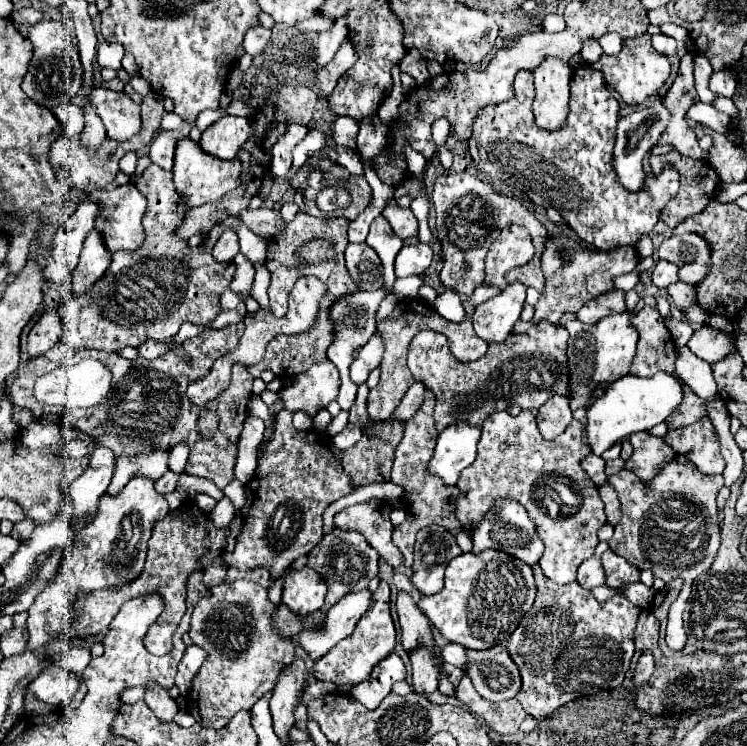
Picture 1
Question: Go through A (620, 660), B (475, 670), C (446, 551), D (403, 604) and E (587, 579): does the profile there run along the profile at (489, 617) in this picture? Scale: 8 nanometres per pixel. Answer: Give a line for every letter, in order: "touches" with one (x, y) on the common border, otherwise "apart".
A: touches (529, 608)
B: touches (485, 648)
C: touches (444, 576)
D: touches (422, 612)
E: apart

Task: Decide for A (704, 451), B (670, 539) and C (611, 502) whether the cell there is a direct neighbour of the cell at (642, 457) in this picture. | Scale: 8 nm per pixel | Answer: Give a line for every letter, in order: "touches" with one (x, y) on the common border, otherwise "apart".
A: touches (669, 445)
B: touches (637, 475)
C: apart

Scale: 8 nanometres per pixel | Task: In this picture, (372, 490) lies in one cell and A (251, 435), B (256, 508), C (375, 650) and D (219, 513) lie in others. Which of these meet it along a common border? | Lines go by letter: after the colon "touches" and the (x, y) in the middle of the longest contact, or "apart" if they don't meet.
A: apart
B: touches (327, 507)
C: apart
D: apart

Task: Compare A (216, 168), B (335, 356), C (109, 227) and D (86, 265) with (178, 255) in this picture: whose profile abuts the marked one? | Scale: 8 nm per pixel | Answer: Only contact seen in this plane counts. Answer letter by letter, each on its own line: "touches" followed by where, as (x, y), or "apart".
A: touches (177, 190)
B: apart
C: touches (141, 221)
D: touches (96, 281)

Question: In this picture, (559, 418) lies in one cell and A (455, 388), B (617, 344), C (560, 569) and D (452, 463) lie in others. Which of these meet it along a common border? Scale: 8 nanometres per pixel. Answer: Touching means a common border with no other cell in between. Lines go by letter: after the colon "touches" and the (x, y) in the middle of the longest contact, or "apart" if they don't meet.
A: touches (553, 395)
B: touches (569, 405)
C: touches (554, 437)
D: apart

